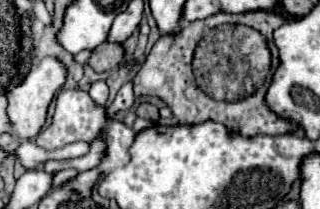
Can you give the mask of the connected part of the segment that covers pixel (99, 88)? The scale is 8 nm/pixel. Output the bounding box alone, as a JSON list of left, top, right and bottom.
[89,81,107,105]

